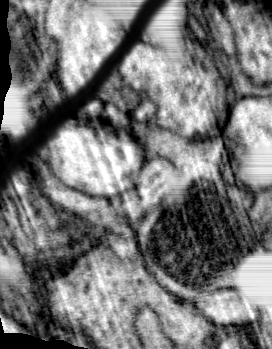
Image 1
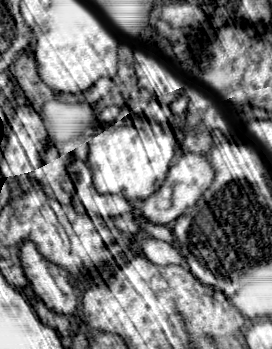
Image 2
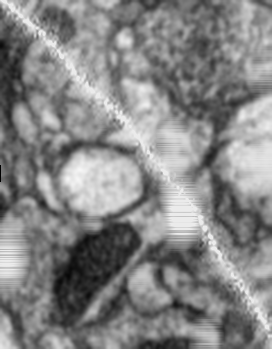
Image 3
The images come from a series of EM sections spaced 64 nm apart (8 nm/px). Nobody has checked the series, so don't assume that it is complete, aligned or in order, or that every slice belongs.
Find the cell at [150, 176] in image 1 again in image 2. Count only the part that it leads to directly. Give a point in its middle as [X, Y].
[191, 176]

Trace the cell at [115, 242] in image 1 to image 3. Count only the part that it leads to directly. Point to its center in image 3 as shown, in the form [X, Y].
[144, 290]

